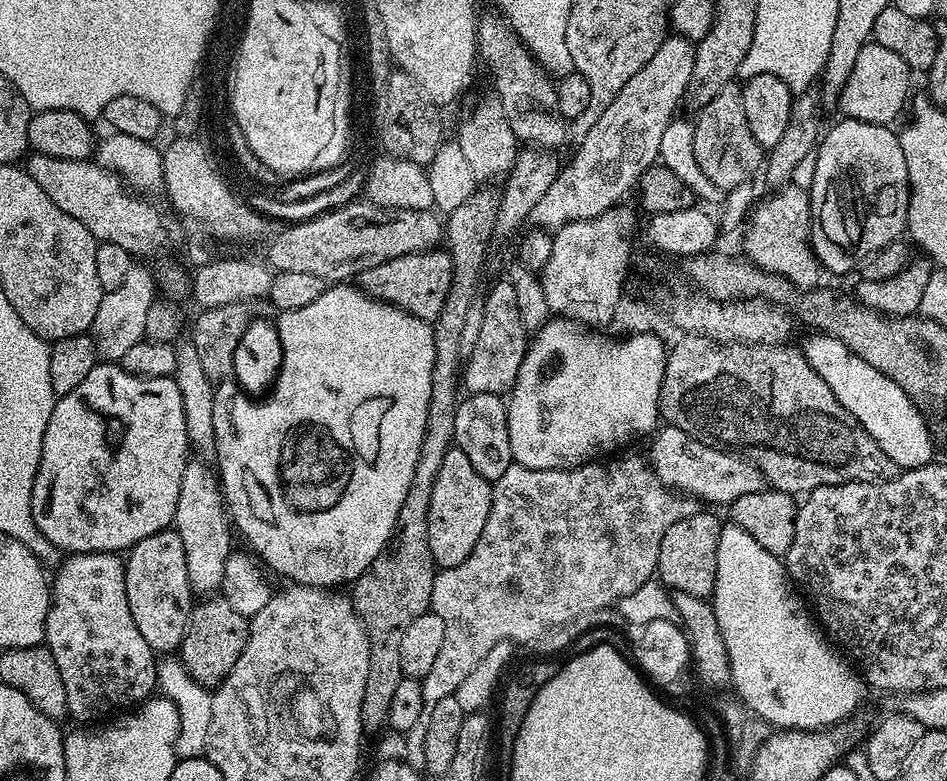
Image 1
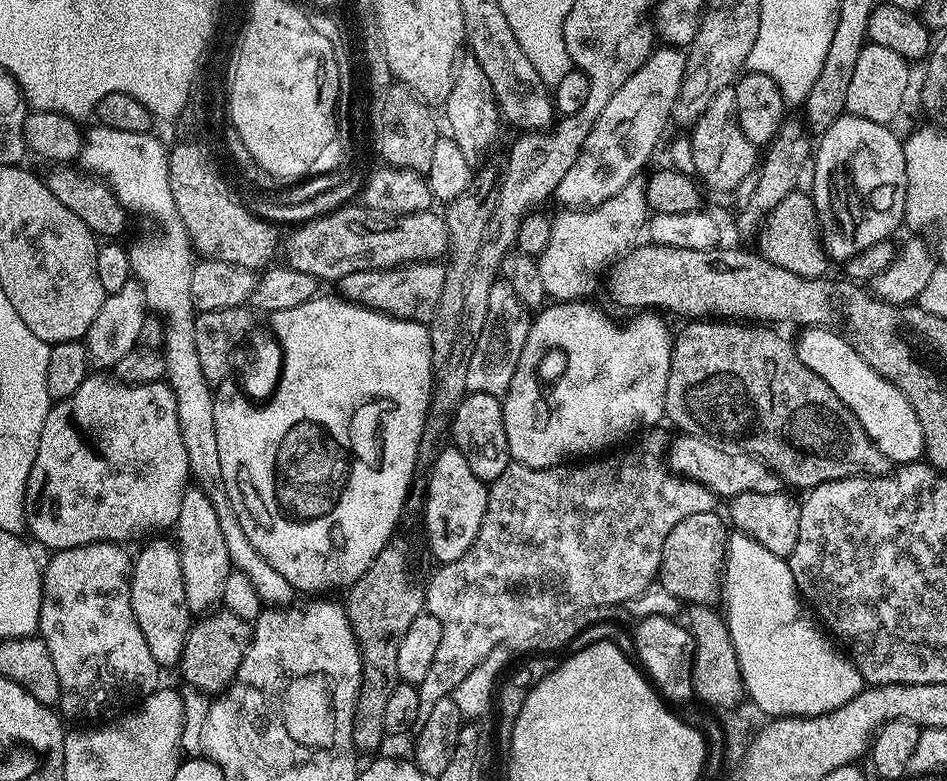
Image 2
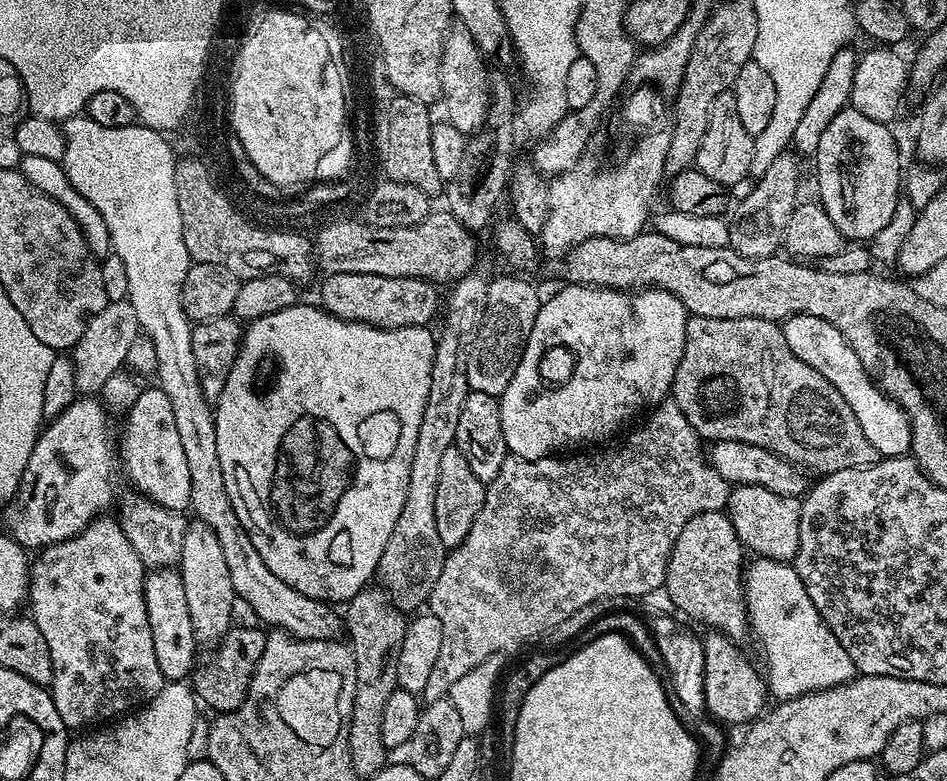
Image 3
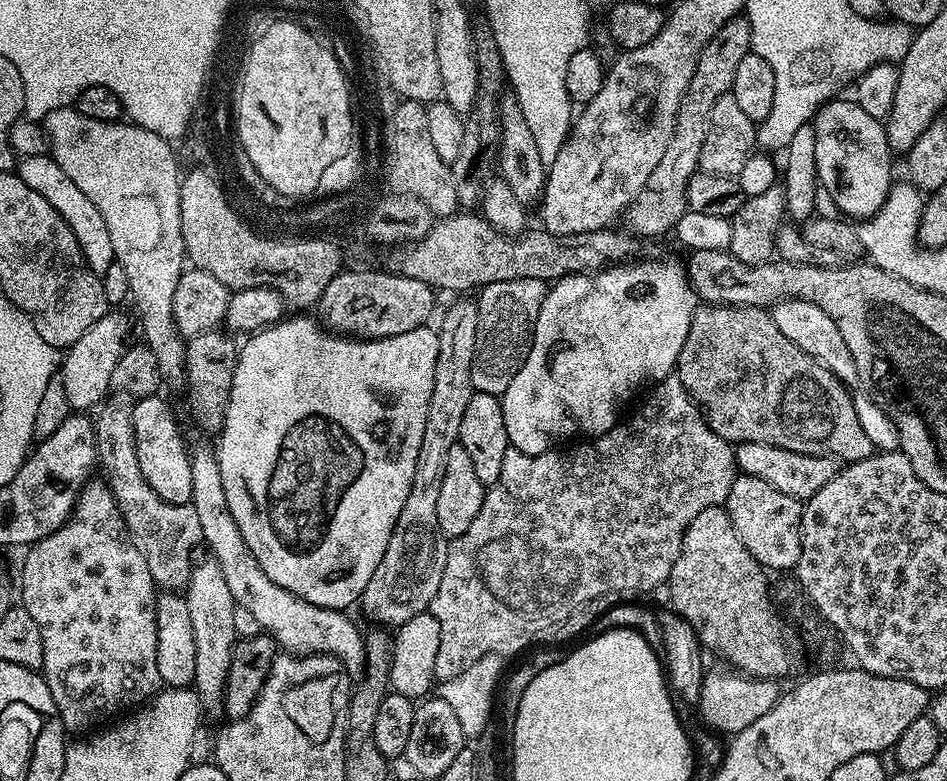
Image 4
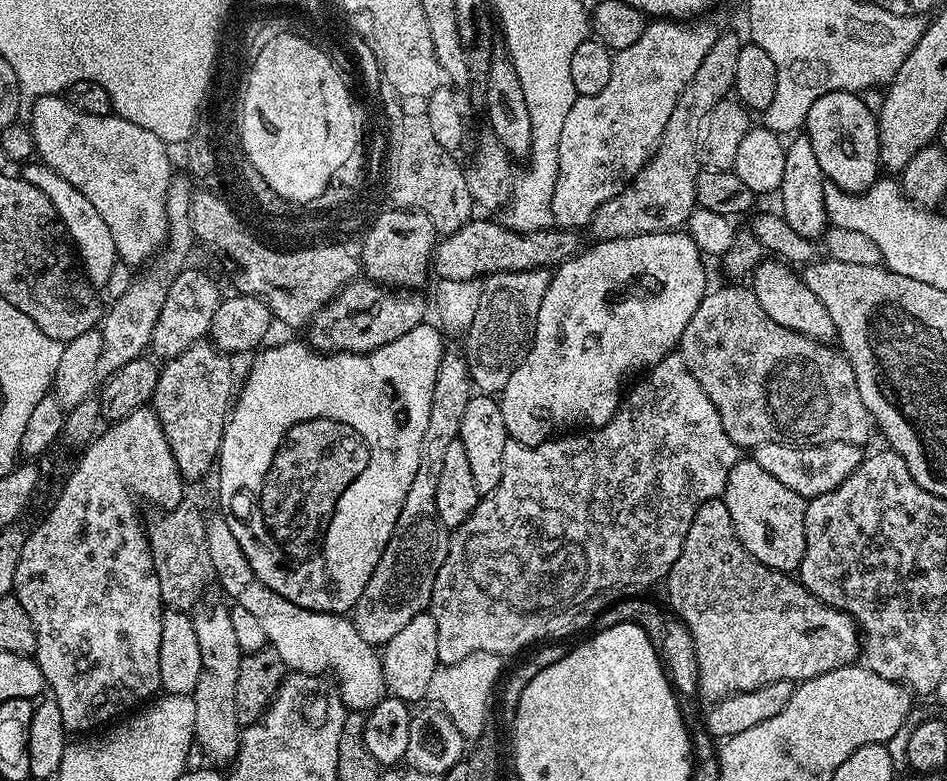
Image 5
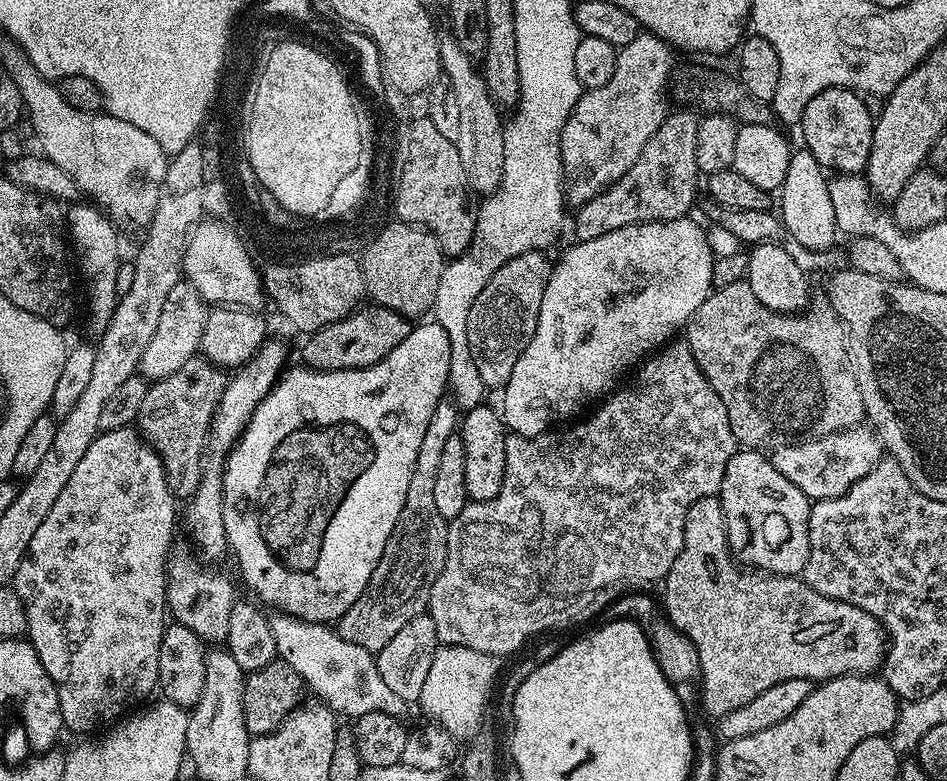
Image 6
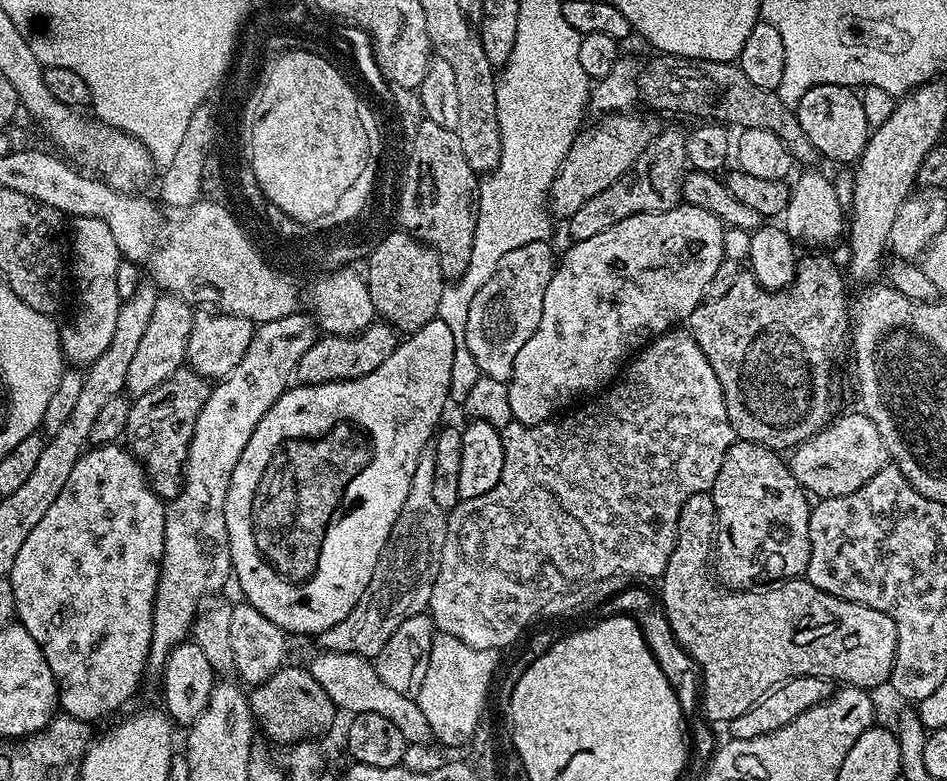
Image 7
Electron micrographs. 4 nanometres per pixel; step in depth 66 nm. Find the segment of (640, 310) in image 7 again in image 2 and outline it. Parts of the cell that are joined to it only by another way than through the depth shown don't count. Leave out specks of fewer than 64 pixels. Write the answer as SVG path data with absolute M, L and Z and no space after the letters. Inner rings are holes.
M556 302L533 319L522 358L518 358L518 370L514 370L514 378L510 378L508 391L502 397L508 455L517 464L544 468L572 458L568 456L588 458L611 449L608 447L627 432L665 419L664 395L666 378L670 378L673 329L668 329L656 314L637 315L640 317L636 324L616 328L602 309L588 303L592 302Z

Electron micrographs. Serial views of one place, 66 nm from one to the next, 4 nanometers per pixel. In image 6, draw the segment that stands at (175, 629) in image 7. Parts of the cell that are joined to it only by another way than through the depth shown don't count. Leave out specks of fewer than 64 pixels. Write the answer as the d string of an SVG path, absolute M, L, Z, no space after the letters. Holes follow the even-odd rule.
M275 338L264 341L264 345L257 350L252 357L245 362L241 368L235 369L234 375L229 379L227 386L222 390L222 398L212 415L212 425L208 431L208 442L206 445L207 456L204 462L204 472L200 475L198 488L186 501L185 510L182 512L182 528L188 531L192 544L197 548L199 555L205 561L220 560L229 555L228 539L226 538L226 526L222 518L222 506L224 505L224 465L226 457L231 452L240 435L246 430L254 410L270 394L270 390L280 379L285 371L284 359L288 352L284 344Z

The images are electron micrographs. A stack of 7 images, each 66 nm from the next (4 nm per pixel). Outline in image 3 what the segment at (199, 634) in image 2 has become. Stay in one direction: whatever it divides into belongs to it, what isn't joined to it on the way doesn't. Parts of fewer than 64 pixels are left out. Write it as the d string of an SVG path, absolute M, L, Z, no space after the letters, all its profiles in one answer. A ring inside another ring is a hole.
M232 626L225 632L223 638L215 645L212 660L205 664L202 662L195 665L190 676L190 683L199 699L204 700L213 708L213 713L233 712L248 693L248 683L252 672L256 669L258 658L264 649L263 627L242 628Z

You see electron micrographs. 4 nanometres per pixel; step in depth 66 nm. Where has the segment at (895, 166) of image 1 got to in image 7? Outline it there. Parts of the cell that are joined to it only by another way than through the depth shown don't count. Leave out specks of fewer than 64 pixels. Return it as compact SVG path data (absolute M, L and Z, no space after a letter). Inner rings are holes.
M819 84L802 94L798 115L806 138L814 142L817 153L828 160L837 160L840 166L852 166L859 161L870 135L868 112L853 89L844 84Z

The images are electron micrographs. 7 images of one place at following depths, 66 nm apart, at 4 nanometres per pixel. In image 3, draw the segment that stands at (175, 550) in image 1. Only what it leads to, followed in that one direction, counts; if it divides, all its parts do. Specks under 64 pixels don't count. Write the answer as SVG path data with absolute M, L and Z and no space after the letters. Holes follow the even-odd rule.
M153 567L144 578L144 602L146 618L150 620L150 638L154 638L154 658L158 658L158 670L162 670L165 681L187 681L198 658L198 641L194 622L190 622L186 590L182 590L179 571L175 567Z

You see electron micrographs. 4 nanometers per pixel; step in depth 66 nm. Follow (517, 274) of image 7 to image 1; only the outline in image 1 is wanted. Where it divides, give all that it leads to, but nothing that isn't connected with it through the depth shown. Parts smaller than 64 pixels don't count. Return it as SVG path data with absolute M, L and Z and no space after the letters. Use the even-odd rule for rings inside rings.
M501 279L501 284L496 284L488 292L488 297L484 300L484 317L480 320L480 329L474 337L474 347L467 353L466 363L462 368L462 384L469 393L494 394L500 396L511 389L512 383L518 378L518 370L522 366L522 358L526 354L530 343L529 333L524 327L520 317L520 307L518 306L518 294L514 294L514 286L511 280Z

